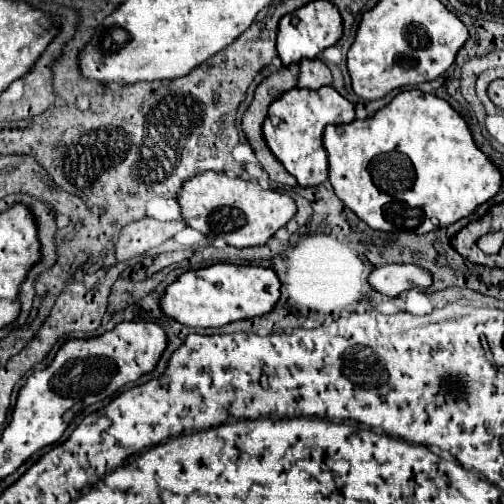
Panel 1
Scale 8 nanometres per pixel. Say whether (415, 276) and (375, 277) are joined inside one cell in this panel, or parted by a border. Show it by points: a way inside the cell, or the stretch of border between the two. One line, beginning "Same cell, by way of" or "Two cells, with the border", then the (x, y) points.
Same cell, by way of (380, 274)

